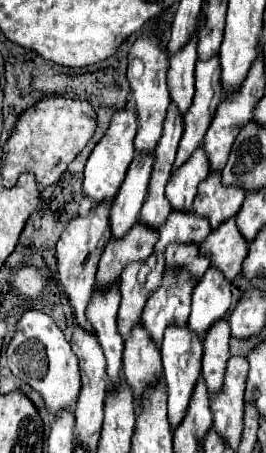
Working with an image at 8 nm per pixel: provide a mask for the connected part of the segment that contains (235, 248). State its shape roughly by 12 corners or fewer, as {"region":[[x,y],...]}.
{"region":[[234,221],[208,235],[200,253],[228,281],[242,269],[248,243]]}

